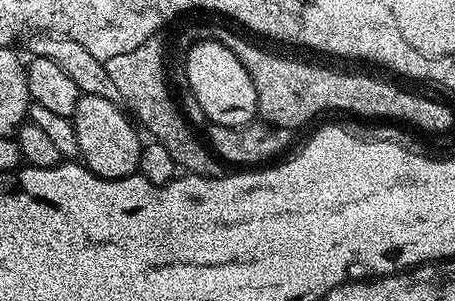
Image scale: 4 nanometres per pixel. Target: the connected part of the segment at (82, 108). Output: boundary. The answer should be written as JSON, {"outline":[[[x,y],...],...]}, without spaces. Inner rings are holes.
{"outline":[[[83,95],[78,100],[72,118],[76,129],[78,154],[81,162],[92,173],[105,179],[123,179],[137,172],[143,140],[138,139],[139,128],[118,103],[104,101],[104,97]]]}

